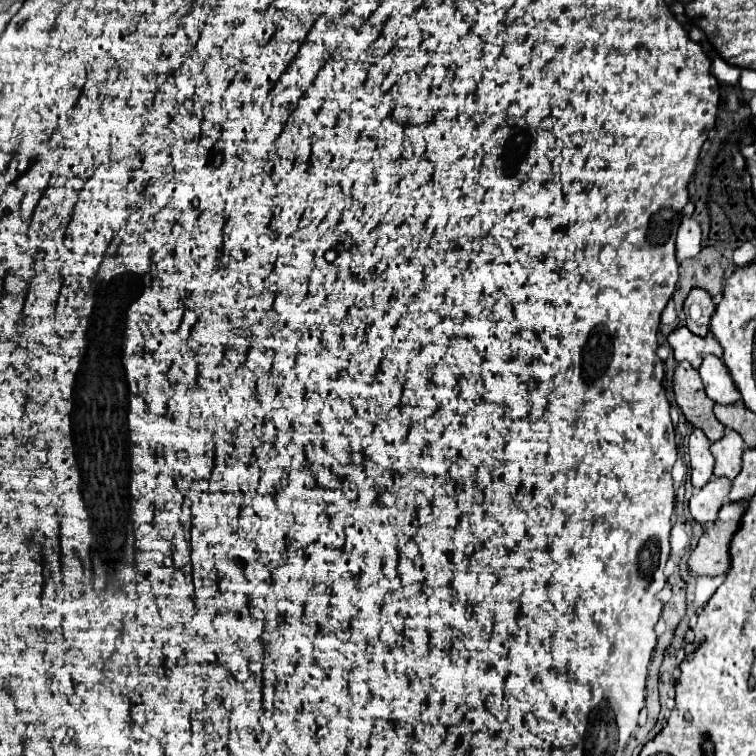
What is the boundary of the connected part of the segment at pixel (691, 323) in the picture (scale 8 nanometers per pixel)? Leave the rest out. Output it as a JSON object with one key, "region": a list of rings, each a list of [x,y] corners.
{"region":[[[692,288],[688,298],[684,300],[686,326],[698,336],[706,336],[714,310],[716,310],[716,306],[714,306],[710,294],[702,288]]]}

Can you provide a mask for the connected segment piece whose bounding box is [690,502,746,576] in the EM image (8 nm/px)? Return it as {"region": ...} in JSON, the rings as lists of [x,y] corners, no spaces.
{"region":[[[726,502],[720,512],[716,522],[712,524],[712,528],[708,526],[706,532],[700,536],[700,542],[696,546],[696,550],[690,556],[690,570],[698,576],[716,576],[722,574],[730,568],[730,538],[734,538],[734,530],[738,530],[738,522],[742,522],[742,510],[746,508],[746,504],[742,502],[742,506],[734,506],[734,502]]]}

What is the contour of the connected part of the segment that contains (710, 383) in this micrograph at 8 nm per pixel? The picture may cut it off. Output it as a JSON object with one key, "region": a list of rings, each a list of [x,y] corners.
{"region":[[[706,356],[700,366],[700,376],[706,388],[706,394],[718,402],[718,404],[734,404],[738,402],[738,390],[734,390],[734,384],[730,382],[730,372],[726,370],[726,364],[718,356]]]}

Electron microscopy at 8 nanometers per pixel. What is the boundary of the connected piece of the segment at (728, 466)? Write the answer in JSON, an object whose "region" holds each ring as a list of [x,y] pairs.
{"region":[[[726,430],[724,438],[720,438],[718,442],[714,442],[710,446],[710,450],[716,458],[714,474],[734,480],[738,476],[738,470],[742,468],[740,460],[742,460],[744,448],[746,448],[746,444],[742,442],[742,436],[734,434],[734,430]]]}

